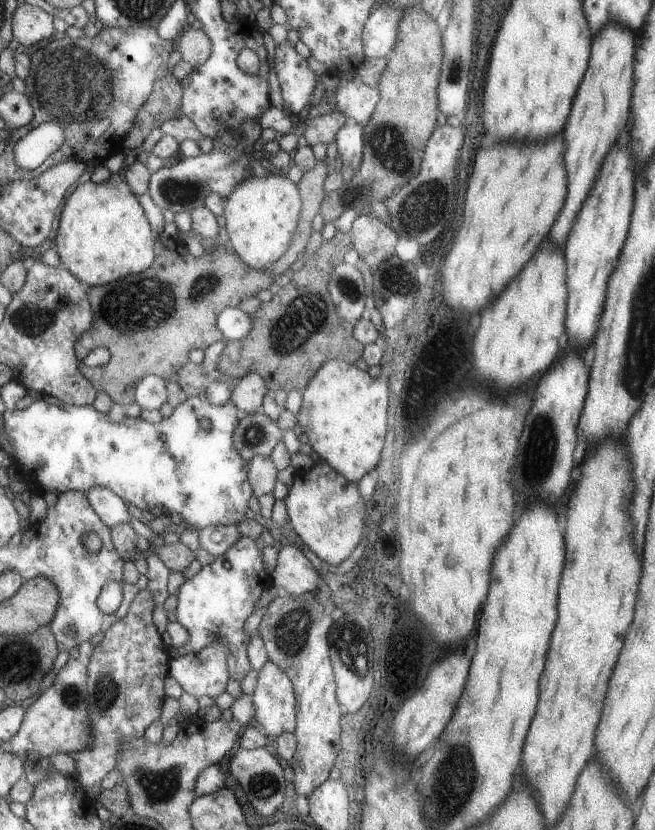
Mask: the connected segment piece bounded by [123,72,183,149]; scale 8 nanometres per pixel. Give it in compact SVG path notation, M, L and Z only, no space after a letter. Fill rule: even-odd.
M170 72L153 85L153 93L137 113L136 122L123 140L123 149L139 148L148 134L159 128L166 120L182 116L181 81Z

